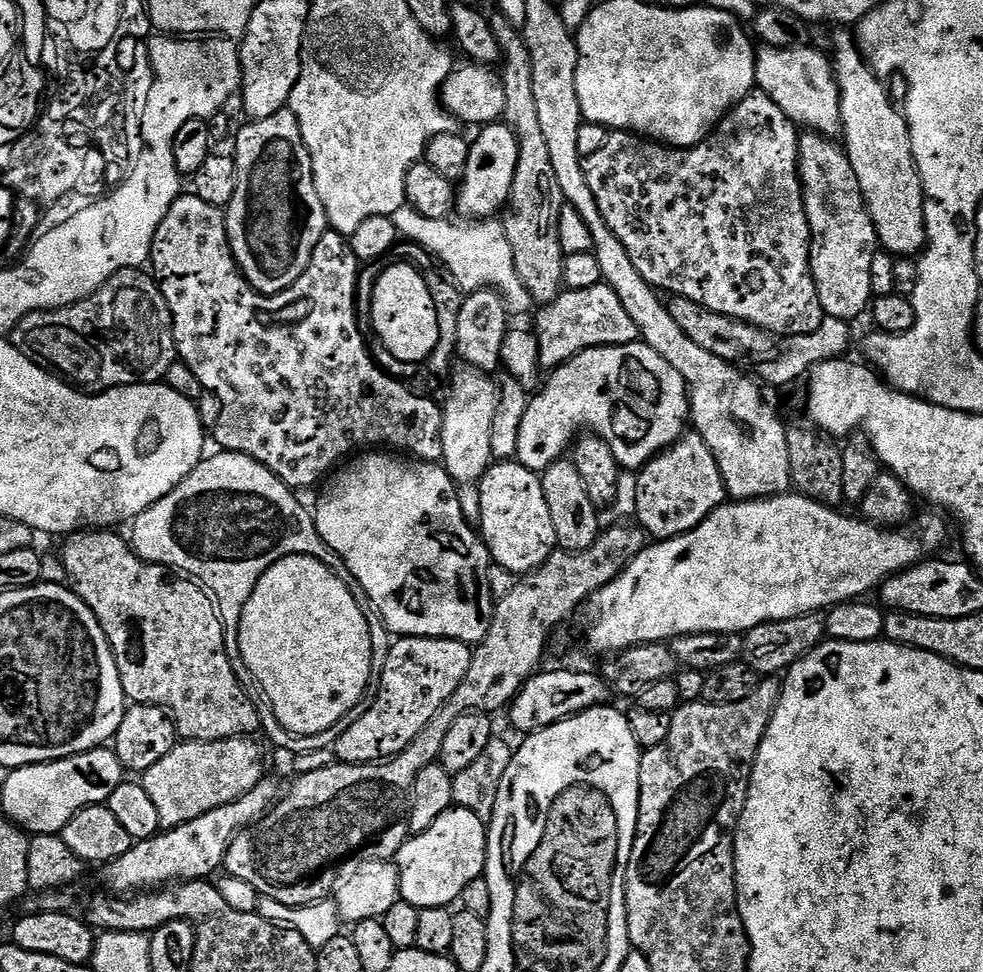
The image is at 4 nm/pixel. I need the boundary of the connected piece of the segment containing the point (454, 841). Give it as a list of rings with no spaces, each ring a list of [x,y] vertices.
[[[451,807],[430,826],[430,830],[415,833],[394,858],[400,871],[400,899],[410,902],[415,908],[448,908],[460,899],[462,890],[470,886],[470,882],[481,879],[488,867],[488,829],[486,821],[478,818],[478,814],[470,814],[465,808]]]

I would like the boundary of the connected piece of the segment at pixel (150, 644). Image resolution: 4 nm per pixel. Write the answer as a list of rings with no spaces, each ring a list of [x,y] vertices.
[[[81,530],[71,533],[64,544],[64,572],[68,575],[67,583],[86,606],[98,618],[102,630],[108,639],[108,645],[112,648],[112,653],[118,666],[118,674],[122,682],[122,690],[125,697],[132,704],[153,704],[159,708],[164,708],[172,715],[172,721],[176,723],[176,734],[181,741],[190,740],[229,740],[235,736],[251,737],[260,732],[260,719],[254,700],[248,697],[249,689],[238,682],[234,670],[230,666],[230,658],[226,654],[224,645],[224,627],[220,621],[220,614],[216,610],[215,603],[207,591],[197,581],[185,578],[183,575],[174,574],[173,569],[165,568],[163,564],[147,564],[141,556],[132,549],[131,543],[120,536],[115,536],[112,530]]]

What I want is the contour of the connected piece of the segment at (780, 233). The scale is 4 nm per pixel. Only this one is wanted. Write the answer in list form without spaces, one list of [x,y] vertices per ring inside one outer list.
[[[753,90],[740,104],[737,104],[719,124],[713,127],[708,137],[693,148],[674,148],[660,142],[653,142],[623,130],[606,128],[602,124],[585,123],[578,134],[578,154],[582,162],[582,174],[586,174],[586,186],[590,186],[594,194],[594,202],[598,202],[598,210],[602,210],[602,218],[606,218],[606,226],[626,246],[626,254],[630,254],[630,262],[646,278],[646,282],[657,290],[672,292],[673,297],[685,296],[718,314],[726,314],[735,320],[758,326],[772,333],[776,338],[789,336],[805,336],[824,321],[824,307],[820,304],[816,283],[812,277],[812,267],[808,261],[812,246],[812,231],[804,209],[804,192],[800,189],[800,168],[798,166],[798,150],[801,133],[791,118],[777,106],[764,92]]]

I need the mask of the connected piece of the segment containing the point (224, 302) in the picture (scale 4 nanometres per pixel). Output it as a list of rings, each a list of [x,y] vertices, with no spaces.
[[[194,194],[177,196],[176,201],[170,206],[166,218],[162,218],[162,222],[154,234],[150,272],[156,285],[160,288],[160,293],[166,298],[172,315],[177,357],[194,372],[203,391],[214,393],[221,400],[221,406],[224,407],[220,424],[214,429],[216,440],[220,443],[219,447],[225,452],[237,452],[254,458],[259,464],[265,464],[287,488],[293,490],[308,488],[311,484],[316,483],[319,485],[337,465],[347,461],[349,457],[361,450],[376,450],[381,446],[387,446],[389,449],[399,450],[409,457],[425,462],[440,462],[444,458],[442,454],[444,413],[441,405],[427,400],[424,396],[419,396],[416,392],[411,392],[407,388],[407,383],[387,375],[385,369],[374,359],[366,338],[359,332],[356,321],[356,284],[361,269],[361,261],[356,259],[351,243],[345,237],[329,230],[318,242],[308,263],[308,269],[298,278],[298,282],[294,282],[289,288],[278,294],[264,296],[248,285],[246,278],[236,265],[236,260],[232,256],[232,247],[228,241],[228,221],[225,213],[219,208],[210,206],[210,202],[202,202],[202,198],[198,198]]]

